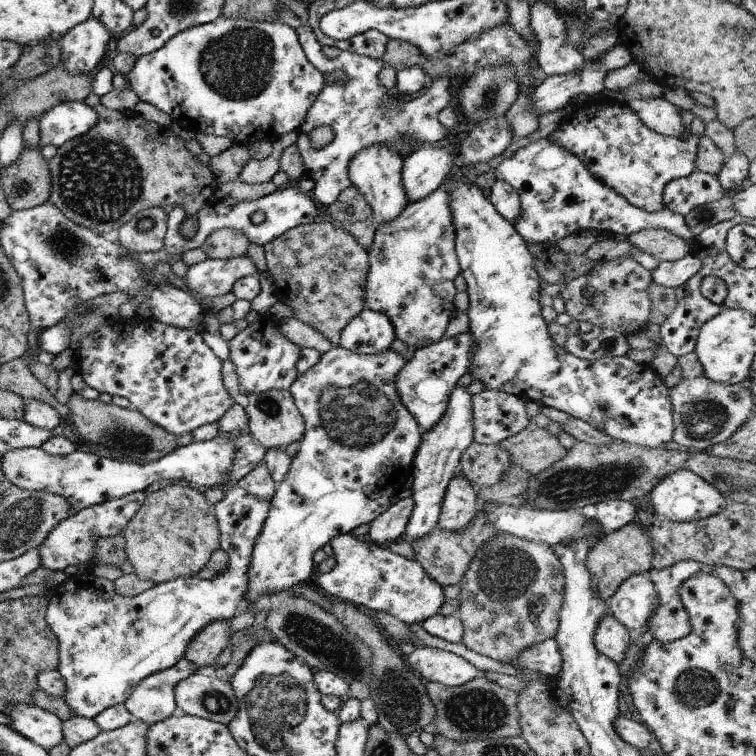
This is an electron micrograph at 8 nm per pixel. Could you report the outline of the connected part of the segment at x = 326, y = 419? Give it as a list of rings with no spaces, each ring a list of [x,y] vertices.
[[[331,347],[326,353],[320,355],[319,360],[315,366],[311,366],[309,370],[305,370],[303,374],[298,374],[297,378],[293,381],[293,384],[289,386],[289,394],[293,398],[293,402],[299,410],[304,422],[304,434],[299,442],[299,449],[290,459],[289,470],[283,477],[283,480],[276,485],[276,489],[272,499],[270,500],[271,506],[269,506],[269,514],[265,518],[263,528],[259,532],[259,536],[255,538],[255,542],[251,552],[251,560],[247,568],[247,588],[245,588],[245,594],[243,594],[243,600],[246,605],[252,603],[256,607],[260,606],[263,602],[272,601],[269,599],[269,594],[273,595],[273,599],[277,596],[277,592],[287,591],[293,585],[305,582],[311,575],[314,562],[311,560],[313,552],[323,548],[331,538],[339,536],[341,534],[347,534],[351,532],[353,528],[361,526],[361,524],[370,523],[374,518],[377,518],[384,510],[389,508],[391,500],[397,498],[399,492],[405,487],[405,482],[409,484],[414,468],[413,458],[417,450],[417,446],[421,441],[421,432],[415,419],[406,411],[406,408],[401,404],[397,392],[392,387],[395,384],[395,376],[397,372],[401,370],[406,359],[398,354],[393,349],[385,350],[385,352],[379,352],[379,354],[371,354],[371,356],[365,356],[364,354],[357,354],[350,350],[345,350],[342,347]]]

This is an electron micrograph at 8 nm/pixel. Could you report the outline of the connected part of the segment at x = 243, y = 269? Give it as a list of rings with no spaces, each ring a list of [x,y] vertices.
[[[235,256],[229,260],[205,259],[189,265],[185,272],[185,286],[191,294],[203,298],[215,298],[230,292],[235,281],[246,276],[256,276],[257,269],[247,256]]]

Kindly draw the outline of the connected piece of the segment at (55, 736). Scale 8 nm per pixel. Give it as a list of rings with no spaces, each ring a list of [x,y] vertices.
[[[11,704],[3,714],[9,716],[9,724],[5,724],[7,728],[46,751],[63,743],[62,721],[45,709],[32,704]]]

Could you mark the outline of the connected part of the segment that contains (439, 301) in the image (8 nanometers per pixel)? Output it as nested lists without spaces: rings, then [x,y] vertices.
[[[449,182],[440,184],[439,188],[423,200],[408,204],[401,214],[397,214],[395,220],[387,224],[375,226],[374,240],[367,249],[367,276],[365,276],[365,296],[363,296],[363,308],[381,312],[393,325],[394,336],[401,340],[409,349],[435,344],[449,324],[449,320],[455,316],[456,310],[452,305],[455,288],[453,279],[460,273],[458,260],[454,250],[454,228],[452,225],[449,208],[447,208],[447,192]]]

